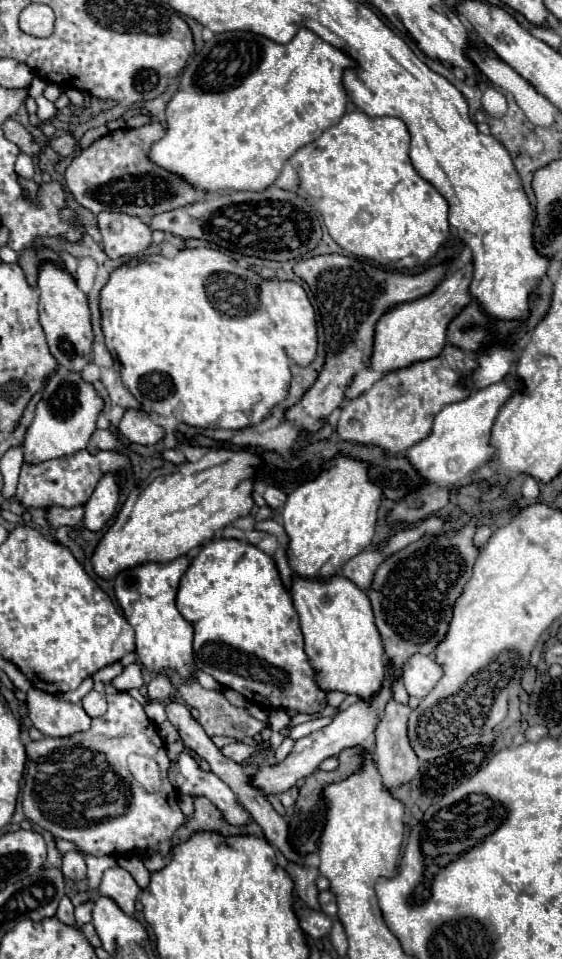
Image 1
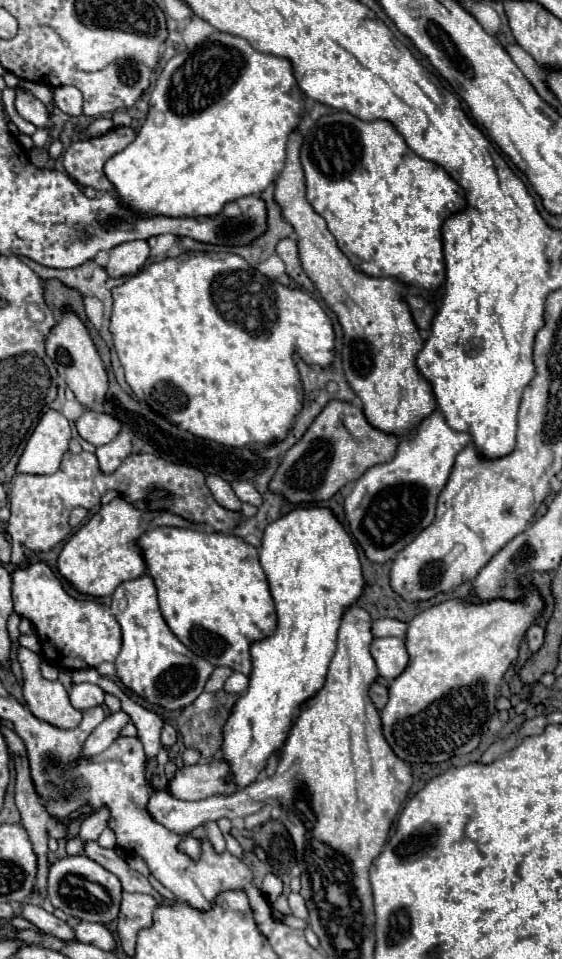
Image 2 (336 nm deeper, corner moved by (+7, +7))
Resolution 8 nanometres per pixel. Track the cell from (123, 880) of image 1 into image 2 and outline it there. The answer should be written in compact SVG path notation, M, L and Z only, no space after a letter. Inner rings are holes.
M66 856L50 866L48 876L48 898L52 900L54 908L60 908L68 916L76 916L86 922L100 922L108 924L118 916L120 900L122 900L122 886L118 876L102 868L98 862L90 860L88 856Z

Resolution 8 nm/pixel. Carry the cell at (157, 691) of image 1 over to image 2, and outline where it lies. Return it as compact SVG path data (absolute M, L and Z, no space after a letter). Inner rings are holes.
M120 710L120 712L114 712L114 714L108 714L104 718L104 722L100 722L92 734L88 736L88 740L84 742L84 756L94 756L94 754L100 754L104 752L122 732L122 728L130 722L130 716Z

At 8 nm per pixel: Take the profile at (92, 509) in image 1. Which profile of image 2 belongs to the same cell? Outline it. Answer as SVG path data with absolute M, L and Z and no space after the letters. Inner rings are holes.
M120 432L112 442L96 448L100 470L104 474L112 474L128 454L130 454L130 436L126 432Z

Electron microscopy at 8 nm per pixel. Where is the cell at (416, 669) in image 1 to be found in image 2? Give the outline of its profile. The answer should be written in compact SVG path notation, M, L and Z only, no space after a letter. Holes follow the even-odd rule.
M374 638L370 652L376 660L378 674L386 680L398 678L410 662L406 642L402 638Z

